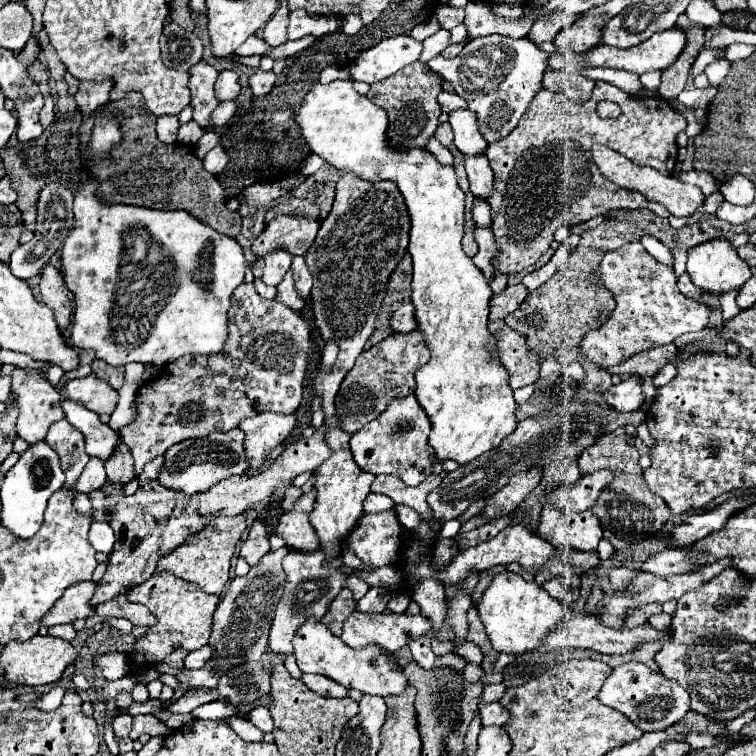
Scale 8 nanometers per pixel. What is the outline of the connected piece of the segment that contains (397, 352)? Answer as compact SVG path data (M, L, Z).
M421 331L411 333L393 333L387 339L379 341L355 361L355 367L347 373L337 393L335 405L341 419L341 427L347 433L357 433L363 425L379 417L393 399L407 397L415 393L415 371L429 361L431 353Z

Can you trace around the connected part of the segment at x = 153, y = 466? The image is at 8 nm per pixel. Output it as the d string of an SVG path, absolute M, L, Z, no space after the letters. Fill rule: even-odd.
M155 457L155 461L149 461L145 467L143 467L143 473L137 477L139 485L145 485L149 481L155 479L155 473L159 471L159 467L163 465L163 457Z

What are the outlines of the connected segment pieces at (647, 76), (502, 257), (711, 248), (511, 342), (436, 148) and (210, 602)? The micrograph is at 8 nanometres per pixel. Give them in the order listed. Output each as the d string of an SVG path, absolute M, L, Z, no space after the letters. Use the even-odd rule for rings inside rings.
M649 71L649 73L643 73L643 75L639 75L639 81L641 81L641 85L647 89L657 89L659 87L659 83L661 83L661 71Z
M597 81L593 95L587 103L557 103L557 93L541 89L535 93L527 113L521 117L519 125L503 139L489 143L487 147L487 159L495 173L495 193L491 195L491 215L493 215L493 233L495 241L501 249L499 253L499 269L495 275L501 273L517 273L525 267L535 265L535 261L551 247L553 235L561 225L577 225L585 223L589 229L600 225L609 211L613 209L651 209L659 217L669 217L669 211L661 203L653 203L647 197L637 197L637 191L629 191L623 187L617 187L615 183L607 181L591 161L589 147L593 143L601 143L609 149L619 151L627 159L631 159L635 165L649 165L657 169L663 175L671 175L673 167L677 163L677 133L685 131L685 117L679 115L665 99L653 97L653 99L639 99L631 97L619 87ZM599 101L613 101L621 107L621 117L617 119L601 119L595 111Z
M719 239L719 241L707 241L703 245L697 245L695 249L689 251L689 259L687 259L687 273L691 277L691 281L709 295L725 295L729 291L741 291L741 287L749 281L751 277L751 269L749 265L737 255L737 249L731 247L729 241Z
M491 321L489 331L495 337L501 363L509 373L509 387L519 389L539 381L541 357L529 351L523 335L507 327L503 321Z
M433 137L431 141L429 141L429 145L427 145L427 151L441 163L441 165L453 165L453 155Z
M169 571L153 573L147 581L141 585L135 585L127 591L127 599L131 603L143 603L155 617L157 623L151 625L133 645L133 651L127 653L129 663L133 663L135 675L145 671L143 667L147 663L163 663L167 655L171 655L175 649L185 647L187 651L201 649L207 645L209 635L211 635L211 625L213 625L213 611L221 599L221 595L209 595L201 591L197 585L183 581L175 577Z

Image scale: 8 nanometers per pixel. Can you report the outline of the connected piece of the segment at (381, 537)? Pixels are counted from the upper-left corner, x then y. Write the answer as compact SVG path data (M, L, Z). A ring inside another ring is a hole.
M395 509L363 513L359 525L345 537L345 547L353 551L369 571L395 565L401 551L401 525Z

